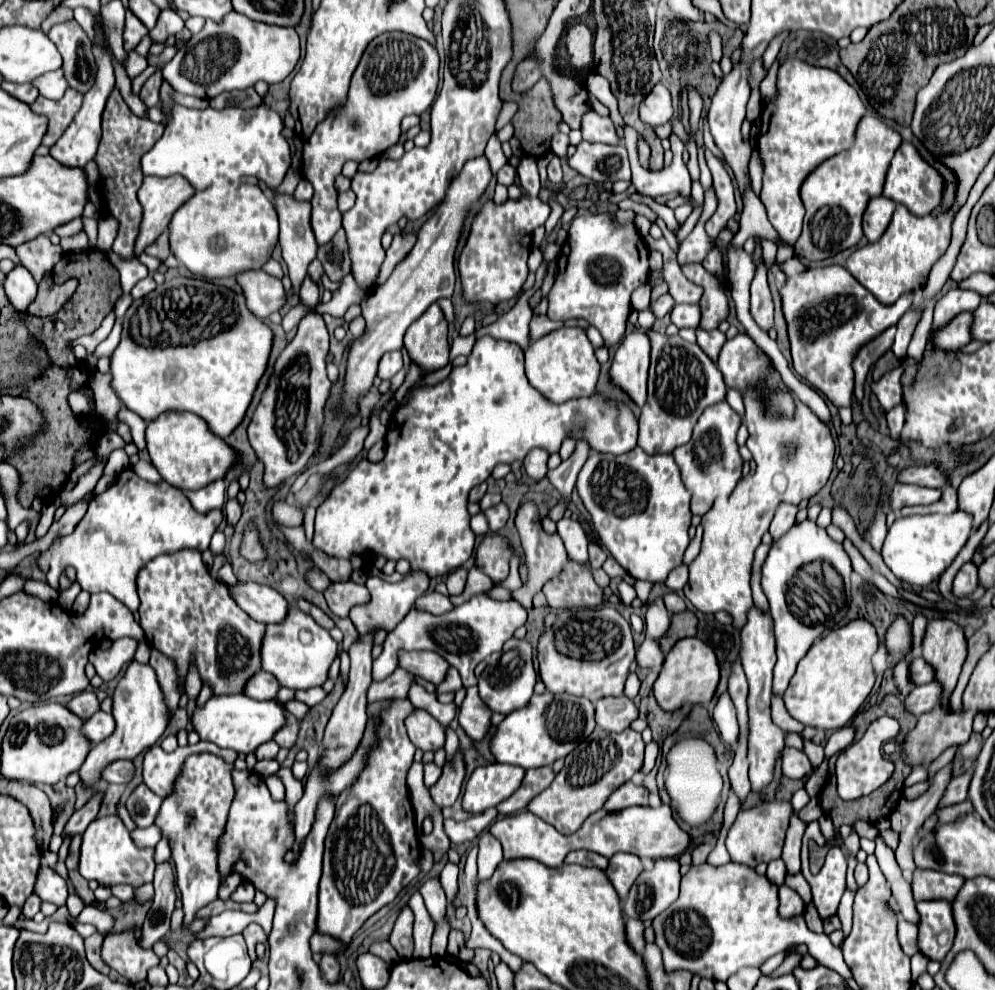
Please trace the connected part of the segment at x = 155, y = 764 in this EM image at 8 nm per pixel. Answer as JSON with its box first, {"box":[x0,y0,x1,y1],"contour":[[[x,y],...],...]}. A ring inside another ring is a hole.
{"box":[144,742,238,798],"contour":[[[198,742],[196,746],[176,748],[170,754],[166,754],[160,746],[152,746],[144,756],[144,784],[160,798],[168,798],[174,792],[176,778],[180,776],[186,758],[192,754],[204,754],[204,752],[216,754],[226,763],[233,763],[238,757],[234,750],[218,748],[212,742]]]}

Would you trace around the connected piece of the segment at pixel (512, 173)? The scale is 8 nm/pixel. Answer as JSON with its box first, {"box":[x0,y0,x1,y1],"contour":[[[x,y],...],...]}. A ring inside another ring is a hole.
{"box":[496,164,516,186],"contour":[[[510,164],[504,166],[498,174],[496,174],[496,180],[498,184],[504,184],[504,186],[512,186],[514,180],[516,180],[516,168],[512,168]]]}

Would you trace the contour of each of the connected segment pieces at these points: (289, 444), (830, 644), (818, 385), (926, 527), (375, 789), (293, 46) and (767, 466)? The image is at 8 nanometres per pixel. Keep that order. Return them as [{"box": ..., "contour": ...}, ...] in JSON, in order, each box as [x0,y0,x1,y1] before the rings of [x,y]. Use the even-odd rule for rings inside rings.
[{"box":[248,276,332,486],"contour":[[[306,276],[300,284],[300,302],[308,308],[302,318],[294,340],[284,348],[276,360],[274,374],[268,390],[262,396],[260,406],[248,426],[248,438],[258,458],[264,462],[264,484],[274,486],[274,480],[286,480],[300,470],[314,454],[320,442],[320,426],[324,406],[330,394],[332,382],[326,376],[326,354],[328,354],[328,330],[322,316],[316,312],[320,302],[318,284]]]},{"box":[784,620,880,730],"contour":[[[852,620],[846,626],[818,640],[800,660],[796,674],[784,694],[788,712],[802,724],[838,730],[852,722],[858,708],[874,688],[872,656],[880,646],[874,626],[868,620]]]},{"box":[780,266,914,408],"contour":[[[824,266],[824,268],[808,268],[792,278],[786,280],[786,284],[780,288],[782,298],[782,312],[788,328],[788,340],[790,340],[790,352],[794,370],[798,376],[802,376],[812,388],[820,390],[836,408],[850,408],[854,402],[854,370],[852,362],[860,350],[860,346],[868,344],[872,338],[880,336],[886,328],[894,326],[900,316],[910,308],[914,302],[914,296],[904,296],[892,306],[880,304],[844,266]]]},{"box":[882,510,972,588],"contour":[[[958,510],[954,514],[928,514],[928,516],[912,516],[912,518],[896,518],[892,528],[888,530],[882,558],[888,568],[896,574],[896,578],[906,580],[912,586],[926,588],[936,582],[944,570],[954,562],[960,550],[966,546],[972,532],[972,514]]]},{"box":[318,700,422,942],"contour":[[[394,700],[394,704],[382,714],[382,724],[378,726],[378,744],[376,750],[372,750],[372,762],[368,762],[368,770],[360,774],[360,782],[356,782],[352,790],[346,790],[336,800],[336,814],[324,842],[324,872],[318,896],[318,932],[332,934],[344,942],[350,942],[354,932],[366,922],[368,916],[390,904],[398,892],[420,874],[418,860],[422,858],[422,846],[416,836],[414,810],[406,788],[406,772],[416,752],[404,728],[404,718],[412,712],[412,708],[414,706],[410,702]]]},{"box":[162,12,300,100],"contour":[[[232,12],[220,24],[206,20],[206,26],[188,40],[184,50],[176,52],[176,56],[162,68],[162,74],[176,92],[210,100],[222,92],[246,90],[260,80],[266,84],[278,84],[296,68],[298,58],[300,40],[294,28],[260,24]]]},{"box":[684,390,834,628],"contour":[[[754,390],[744,394],[744,406],[744,418],[750,432],[746,446],[756,460],[756,472],[740,478],[734,492],[716,498],[714,506],[702,516],[702,548],[690,564],[690,580],[684,586],[684,596],[700,612],[716,614],[726,610],[732,614],[736,628],[744,626],[746,612],[752,606],[750,572],[754,550],[764,532],[768,532],[778,504],[784,502],[798,506],[802,500],[816,496],[828,482],[834,466],[834,440],[828,426],[822,424],[800,400],[796,400],[796,416],[792,420],[766,416],[760,394]]]}]

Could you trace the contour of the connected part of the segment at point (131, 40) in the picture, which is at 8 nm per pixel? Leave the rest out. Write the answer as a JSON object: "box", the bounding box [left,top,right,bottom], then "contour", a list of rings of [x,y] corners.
{"box":[124,10,148,50],"contour":[[[128,10],[126,12],[126,26],[124,26],[124,50],[134,50],[146,34],[148,34],[148,28]]]}

